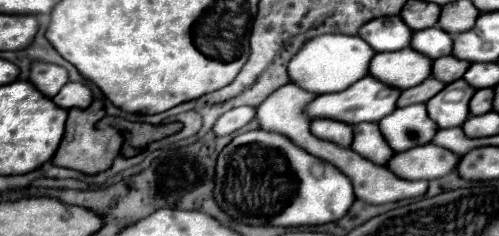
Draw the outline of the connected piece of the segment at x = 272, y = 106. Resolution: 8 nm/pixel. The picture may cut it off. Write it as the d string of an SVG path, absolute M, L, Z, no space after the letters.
M284 84L284 88L278 88L274 90L258 108L256 108L256 120L260 124L262 130L266 132L278 132L278 134L284 134L288 136L296 146L304 148L308 154L320 158L320 160L326 160L330 162L332 166L336 166L340 172L344 172L348 176L348 148L340 148L332 142L326 142L326 140L320 140L316 138L312 132L310 132L310 120L304 116L304 106L314 98L316 94L310 94L302 88L298 88L296 84Z

